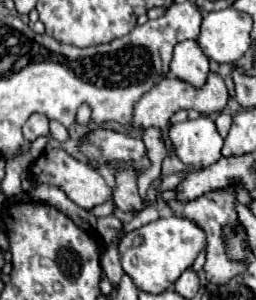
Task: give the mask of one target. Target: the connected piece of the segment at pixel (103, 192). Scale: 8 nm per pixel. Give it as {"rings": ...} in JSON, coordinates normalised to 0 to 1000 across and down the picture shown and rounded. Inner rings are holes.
{"rings":[[[203,493],[203,500],[180,500],[125,553],[117,553],[117,593],[148,613],[164,607],[188,607],[188,613],[211,613],[211,620],[234,620],[266,660],[281,673],[297,673],[313,693],[328,700],[352,700],[359,687],[375,680],[398,680],[414,673],[430,653],[438,653],[438,627],[414,613],[414,600],[391,587],[391,573],[336,547],[336,540],[313,540],[297,527],[281,527],[266,507],[250,507],[242,493]]]}

